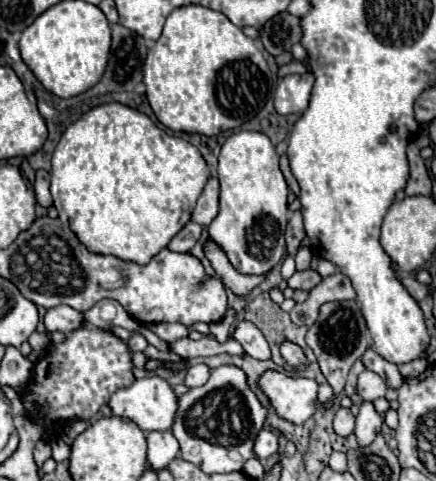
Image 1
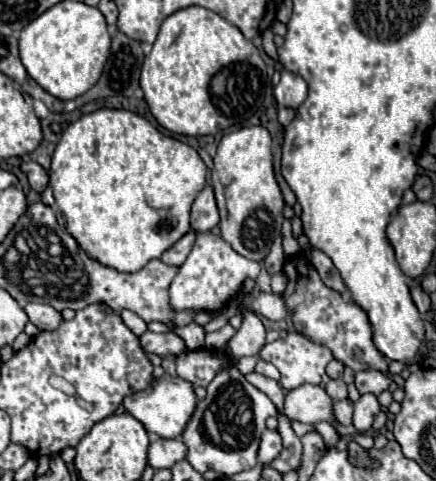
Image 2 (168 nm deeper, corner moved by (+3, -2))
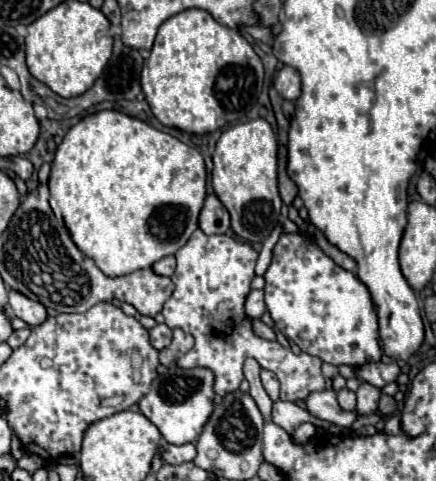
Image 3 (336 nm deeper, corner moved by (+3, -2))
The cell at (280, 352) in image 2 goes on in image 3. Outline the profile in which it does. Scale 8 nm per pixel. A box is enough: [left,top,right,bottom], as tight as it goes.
[161,229,325,401]

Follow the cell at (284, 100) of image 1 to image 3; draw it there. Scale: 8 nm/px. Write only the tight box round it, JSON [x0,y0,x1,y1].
[275,67,301,101]

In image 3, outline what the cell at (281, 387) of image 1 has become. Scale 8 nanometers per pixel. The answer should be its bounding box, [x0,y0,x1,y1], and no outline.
[305,389,357,427]

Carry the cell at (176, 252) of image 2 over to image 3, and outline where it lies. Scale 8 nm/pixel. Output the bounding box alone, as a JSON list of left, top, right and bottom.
[153,255,175,277]

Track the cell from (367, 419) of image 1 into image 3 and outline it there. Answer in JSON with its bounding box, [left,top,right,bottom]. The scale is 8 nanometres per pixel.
[357,383,381,415]

